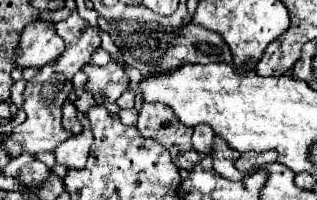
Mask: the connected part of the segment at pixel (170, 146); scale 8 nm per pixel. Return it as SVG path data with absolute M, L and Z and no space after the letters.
M144 103L136 123L138 131L146 139L154 139L166 147L172 163L178 169L192 171L200 161L200 153L192 147L192 127L182 125L172 109L164 103Z

